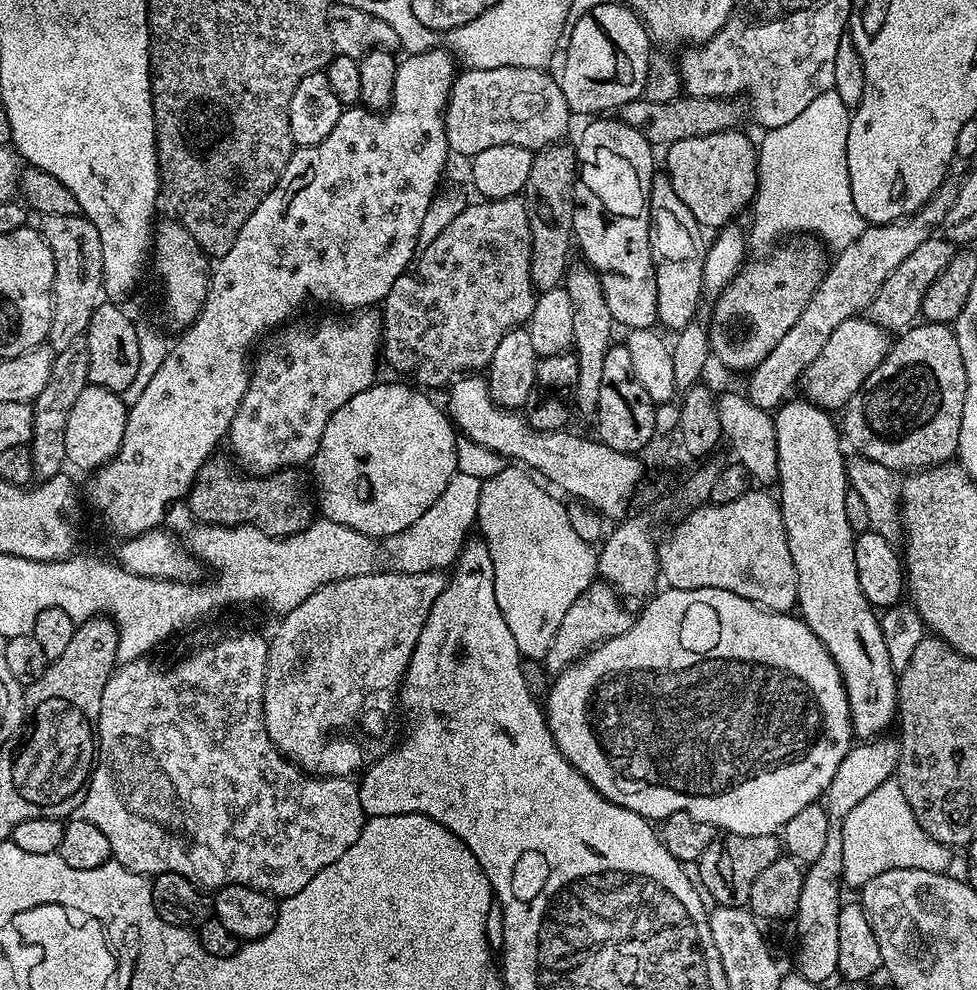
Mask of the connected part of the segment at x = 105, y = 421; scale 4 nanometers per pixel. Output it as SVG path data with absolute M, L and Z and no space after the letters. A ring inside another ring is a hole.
M88 383L81 394L74 401L70 409L69 418L66 421L66 460L69 465L76 468L88 468L95 470L105 462L118 454L118 446L122 446L122 434L126 434L126 422L128 421L129 405L124 404L125 397L118 392L111 392L97 384Z

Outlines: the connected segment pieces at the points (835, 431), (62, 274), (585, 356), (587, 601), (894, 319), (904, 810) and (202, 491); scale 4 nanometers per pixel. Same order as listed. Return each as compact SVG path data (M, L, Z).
M806 398L787 399L774 412L776 422L776 445L778 446L778 503L786 538L790 546L790 558L796 571L796 603L804 624L826 646L834 658L844 679L848 705L852 715L853 733L861 741L880 738L888 727L898 720L896 706L897 669L890 662L890 650L886 650L886 638L882 634L877 609L869 604L862 586L858 586L858 566L854 566L856 536L850 522L846 522L846 494L850 491L846 455L840 449L842 432L832 421L833 413L811 404Z
M85 216L43 217L44 240L54 254L54 286L52 287L52 321L46 341L53 353L66 349L70 343L81 339L90 326L94 310L104 296L104 259L102 238Z
M595 274L588 276L567 275L564 280L564 287L570 294L572 308L574 309L573 345L574 354L578 357L579 374L575 386L574 400L575 411L581 418L593 421L597 412L599 387L602 384L602 371L605 356L611 348L613 338L612 328L614 321L610 314L610 308L606 304L604 288L601 286L600 277Z
M593 582L589 585L562 619L562 624L558 627L554 642L542 659L542 664L548 667L552 674L559 674L576 663L585 652L591 652L600 641L609 640L618 634L626 634L626 630L630 630L634 616L633 613L628 613L628 608L623 603L627 604L612 585L603 582Z
M943 238L928 239L892 274L886 278L886 282L882 284L882 288L878 290L878 294L874 296L874 300L867 308L867 319L872 320L878 326L882 326L890 334L899 334L912 327L917 323L920 316L920 307L922 306L922 298L926 298L926 290L930 290L934 278L938 278L938 274L942 274L942 270L946 270L946 266L950 266L954 255L954 245L952 241Z
M895 778L882 782L878 790L862 798L862 802L846 814L842 837L842 880L856 890L863 889L872 878L878 878L878 874L886 874L886 870L913 868L948 872L951 869L953 849L930 838L926 830L918 826L918 818L914 818L914 810L910 810L910 802L906 802L906 794L902 794Z
M213 455L198 470L186 497L186 505L202 524L254 524L271 536L293 536L307 528L314 519L314 488L307 471L300 468L284 468L271 476L239 476L232 469L233 461L227 455Z

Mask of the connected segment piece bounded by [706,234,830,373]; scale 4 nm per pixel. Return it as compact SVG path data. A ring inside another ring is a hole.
M796 234L777 243L770 254L761 255L761 260L749 259L715 297L712 321L706 324L711 355L721 356L725 366L736 372L747 373L758 367L794 326L823 282L830 265L827 254L817 237Z

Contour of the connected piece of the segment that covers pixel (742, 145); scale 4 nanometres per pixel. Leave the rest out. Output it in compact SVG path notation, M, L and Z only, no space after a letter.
M731 128L725 132L715 132L705 136L694 138L682 138L682 142L674 142L667 145L668 169L666 175L668 181L674 186L674 192L686 206L690 206L690 214L700 223L705 230L719 230L731 225L732 220L740 211L747 209L755 201L758 187L758 148L746 133Z

